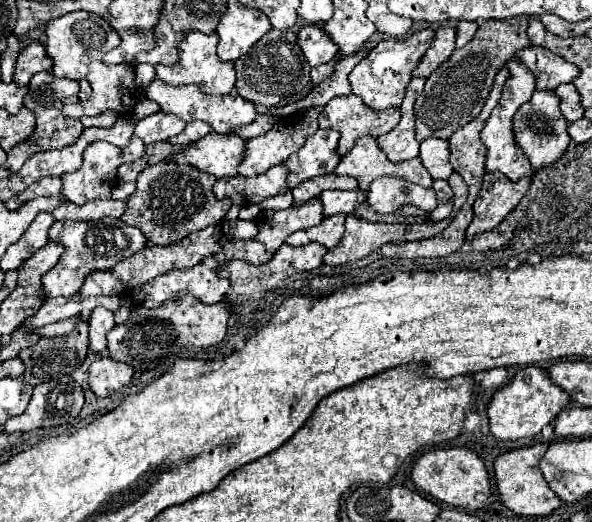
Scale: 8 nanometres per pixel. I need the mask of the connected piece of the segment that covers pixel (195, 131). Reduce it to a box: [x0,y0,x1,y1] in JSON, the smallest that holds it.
[169,120,211,144]

